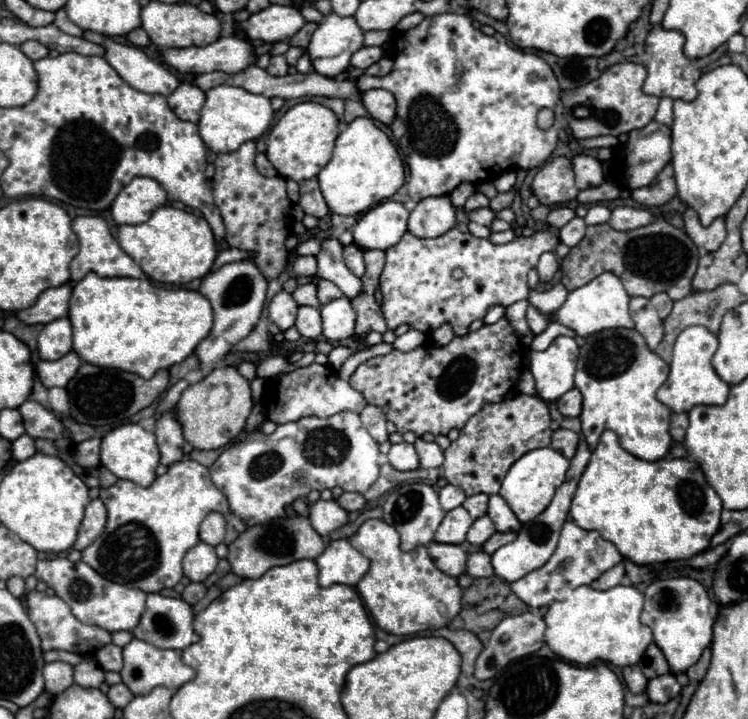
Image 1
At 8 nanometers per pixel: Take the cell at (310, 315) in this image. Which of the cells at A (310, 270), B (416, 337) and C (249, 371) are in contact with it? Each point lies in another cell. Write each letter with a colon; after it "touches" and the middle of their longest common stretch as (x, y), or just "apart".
A: apart
B: apart
C: apart

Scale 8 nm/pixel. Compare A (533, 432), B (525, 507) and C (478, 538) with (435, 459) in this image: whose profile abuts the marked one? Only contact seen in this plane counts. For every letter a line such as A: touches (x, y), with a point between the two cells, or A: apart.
A: touches (443, 460)
B: apart
C: apart

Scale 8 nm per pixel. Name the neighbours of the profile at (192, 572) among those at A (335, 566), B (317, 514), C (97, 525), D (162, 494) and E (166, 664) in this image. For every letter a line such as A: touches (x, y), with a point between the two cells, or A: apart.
A: apart
B: apart
C: apart
D: touches (184, 556)
E: apart

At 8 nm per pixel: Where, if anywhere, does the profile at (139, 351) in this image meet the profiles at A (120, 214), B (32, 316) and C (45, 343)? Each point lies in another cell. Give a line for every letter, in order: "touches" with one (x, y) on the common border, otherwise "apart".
A: apart
B: touches (69, 300)
C: touches (71, 332)

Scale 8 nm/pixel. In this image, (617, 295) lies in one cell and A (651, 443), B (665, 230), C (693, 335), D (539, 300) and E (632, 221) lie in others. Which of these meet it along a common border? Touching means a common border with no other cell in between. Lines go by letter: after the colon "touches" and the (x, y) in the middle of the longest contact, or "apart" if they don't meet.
A: touches (610, 328)
B: touches (599, 275)
C: apart
D: touches (548, 314)
E: apart

